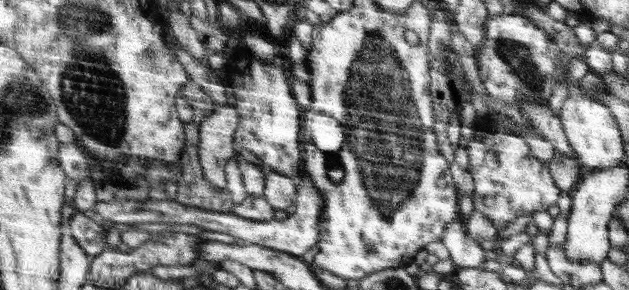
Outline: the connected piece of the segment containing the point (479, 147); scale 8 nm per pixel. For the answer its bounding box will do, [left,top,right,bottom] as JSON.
[465,122,560,230]

